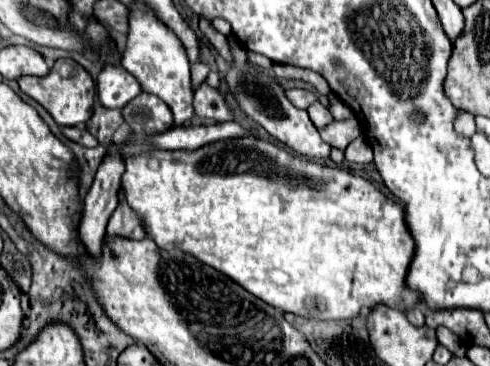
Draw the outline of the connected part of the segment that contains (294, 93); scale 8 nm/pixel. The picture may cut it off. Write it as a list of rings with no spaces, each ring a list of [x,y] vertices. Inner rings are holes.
[[[293,88],[293,90],[287,90],[287,98],[293,102],[293,106],[301,108],[301,110],[307,110],[309,104],[315,104],[319,98],[309,92],[309,90],[299,90],[299,88]]]

